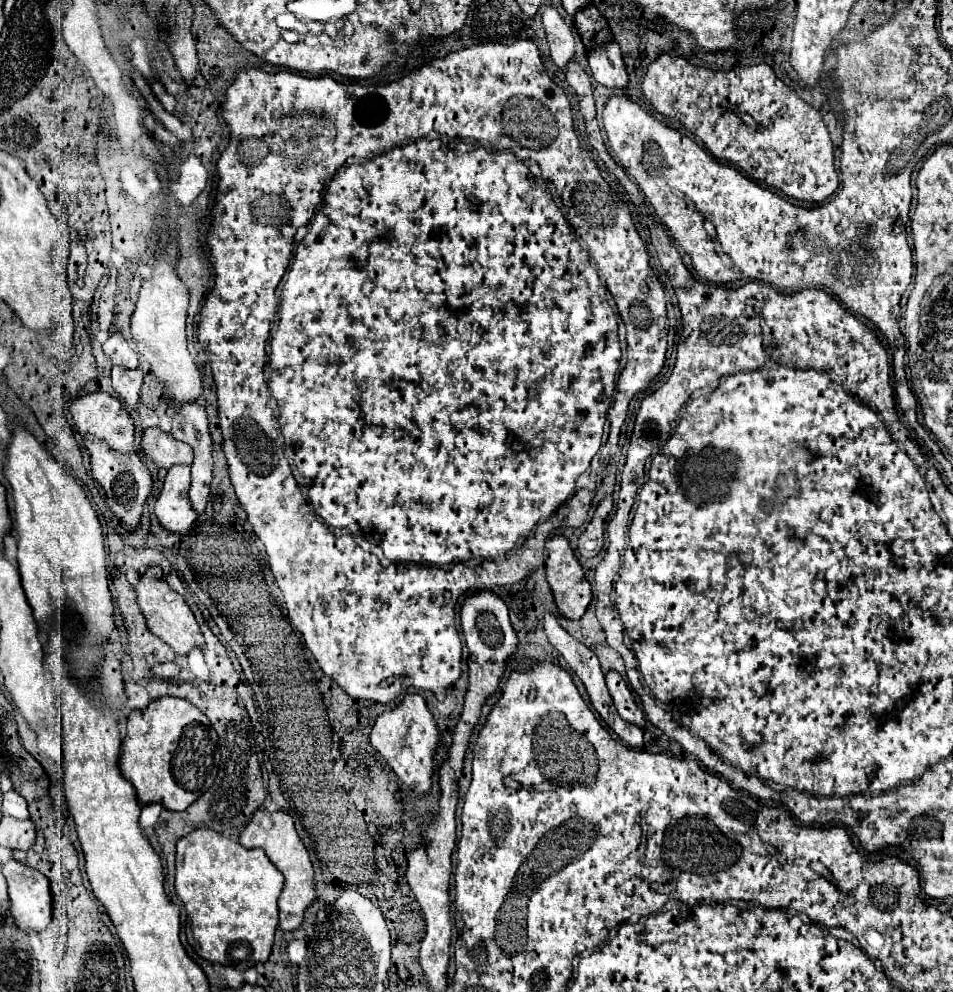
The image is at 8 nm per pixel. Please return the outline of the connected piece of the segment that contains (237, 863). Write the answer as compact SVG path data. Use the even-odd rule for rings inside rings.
M195 829L177 843L175 891L188 917L187 940L199 957L211 963L245 971L269 959L281 889L283 875L263 849L245 849L211 829Z

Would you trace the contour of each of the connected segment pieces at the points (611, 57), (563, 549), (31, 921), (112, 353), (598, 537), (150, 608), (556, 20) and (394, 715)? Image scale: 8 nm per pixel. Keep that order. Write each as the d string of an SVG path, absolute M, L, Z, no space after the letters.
M617 43L601 45L589 53L589 65L597 83L609 89L627 89L629 77Z
M555 535L547 541L547 583L559 613L567 619L581 619L591 603L591 585L573 555L569 541Z
M9 859L3 865L3 875L9 885L11 913L21 929L43 931L51 923L51 889L49 879L37 869Z
M121 333L109 335L109 339L103 343L103 353L111 359L113 365L121 365L129 369L135 369L139 365L137 353L131 349L129 341Z
M605 497L599 503L599 507L597 507L597 511L595 511L589 527L581 533L581 537L579 537L579 553L583 557L587 557L587 559L589 557L597 557L603 551L603 543L605 543L605 539L603 539L605 521L607 521L607 515L611 513L611 509L613 509L611 497Z
M149 567L141 575L141 579L135 587L135 593L137 593L137 603L139 603L141 611L145 613L145 619L147 619L151 633L157 635L159 639L163 639L167 645L171 645L177 655L187 655L191 649L205 645L203 633L199 631L199 625L195 621L191 607L183 601L183 597L179 593L175 593L167 585L161 567Z
M551 5L541 7L541 15L543 15L545 31L547 31L551 59L555 61L557 67L565 67L575 57L573 33L555 7L551 7Z
M405 695L405 699L391 713L379 715L371 731L371 745L387 761L399 781L403 781L409 789L415 789L421 795L431 791L433 759L439 745L439 729L421 695Z

